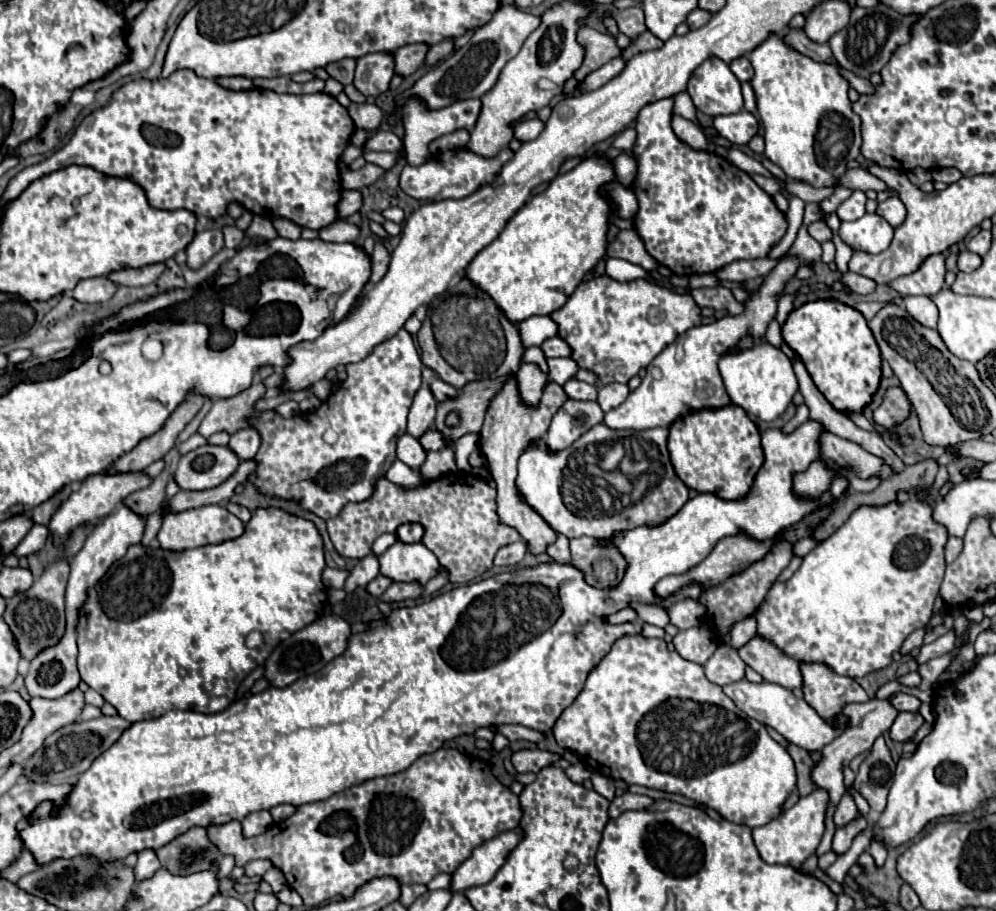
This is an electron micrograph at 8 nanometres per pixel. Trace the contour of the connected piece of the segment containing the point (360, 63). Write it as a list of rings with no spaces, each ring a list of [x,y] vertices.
[[[384,53],[364,55],[356,61],[354,87],[366,97],[378,97],[380,93],[388,91],[392,75],[394,75],[392,55],[384,55]]]

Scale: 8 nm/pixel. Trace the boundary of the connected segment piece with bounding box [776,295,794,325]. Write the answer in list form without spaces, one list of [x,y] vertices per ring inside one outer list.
[[[786,295],[786,297],[782,297],[782,299],[778,301],[778,315],[776,315],[776,319],[780,321],[780,325],[782,325],[784,319],[788,317],[788,313],[792,311],[792,299],[794,299],[794,295]]]

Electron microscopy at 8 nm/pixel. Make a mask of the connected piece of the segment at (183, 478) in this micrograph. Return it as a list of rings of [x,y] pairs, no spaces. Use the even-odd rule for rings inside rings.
[[[204,445],[180,457],[174,481],[182,491],[202,491],[224,483],[236,469],[240,459],[228,447]]]

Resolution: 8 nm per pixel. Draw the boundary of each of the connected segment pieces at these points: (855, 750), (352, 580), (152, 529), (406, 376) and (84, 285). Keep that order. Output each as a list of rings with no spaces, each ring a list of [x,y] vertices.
[[[870,699],[870,701],[866,701],[866,703],[850,703],[848,707],[844,707],[844,715],[848,717],[848,727],[846,727],[832,743],[828,743],[828,745],[822,749],[822,755],[824,755],[824,757],[822,757],[820,763],[816,763],[816,767],[814,767],[814,771],[812,771],[814,783],[816,783],[818,787],[822,787],[824,791],[828,791],[828,797],[830,797],[831,801],[826,811],[826,827],[822,843],[820,843],[818,851],[816,851],[816,855],[824,855],[826,851],[831,850],[832,839],[836,829],[836,825],[833,822],[833,815],[836,805],[838,805],[842,793],[844,793],[844,783],[842,783],[842,771],[844,771],[844,767],[846,767],[856,755],[860,755],[862,751],[868,751],[868,749],[874,745],[874,741],[876,741],[880,735],[884,735],[884,733],[892,727],[892,723],[894,723],[898,711],[894,709],[894,705],[892,705],[888,699]]]
[[[368,553],[366,557],[362,557],[358,561],[358,565],[352,569],[350,577],[346,579],[344,591],[349,594],[356,587],[366,587],[376,575],[380,573],[380,565],[378,565],[378,557],[374,553]]]
[[[156,511],[156,515],[150,515],[148,521],[146,521],[146,531],[144,531],[144,537],[142,537],[142,545],[148,545],[156,535],[158,535],[158,529],[160,529],[160,511]]]
[[[400,329],[392,339],[380,343],[368,359],[362,359],[360,363],[352,363],[346,367],[348,379],[340,383],[332,395],[312,413],[296,413],[290,419],[284,419],[278,415],[274,409],[264,409],[258,411],[254,405],[258,399],[264,397],[266,387],[262,379],[254,379],[252,387],[248,391],[242,391],[240,395],[232,399],[222,399],[214,401],[212,409],[204,417],[204,421],[198,427],[198,433],[202,437],[210,437],[214,433],[226,431],[226,433],[236,433],[240,429],[252,427],[260,433],[262,445],[256,453],[256,469],[254,473],[248,475],[248,481],[256,487],[258,493],[274,497],[274,499],[284,499],[284,501],[294,501],[302,509],[312,511],[320,519],[332,519],[338,517],[344,505],[348,503],[360,503],[366,501],[374,495],[376,481],[386,475],[390,465],[396,461],[396,441],[406,433],[406,417],[408,409],[412,405],[412,399],[416,391],[422,385],[422,361],[420,355],[414,347],[412,335],[406,329]]]
[[[106,277],[84,279],[74,287],[74,299],[80,303],[100,303],[108,301],[116,291],[116,285]]]

